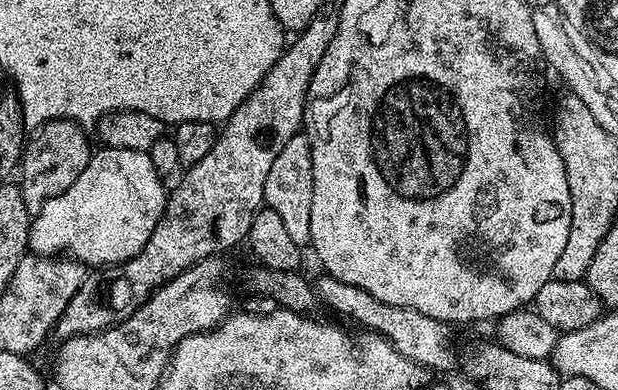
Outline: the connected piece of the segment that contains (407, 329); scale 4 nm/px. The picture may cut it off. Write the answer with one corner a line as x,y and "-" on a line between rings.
321,273
319,277
320,279
315,279
314,289
317,299
319,299
323,305
325,302
330,309
337,310
340,314
348,314
350,321
357,322
358,325
364,326
360,328
365,328
373,334
381,334
402,356
414,360
418,365
432,372
435,372
435,370
448,370
455,364
456,350
452,347
452,334
448,331
451,329
449,329
445,323
434,320
414,308
402,308
394,304
386,304
382,300
374,300
374,296
370,296
370,292
362,292
362,288
354,288
354,284
346,284
342,280
338,280
329,274

